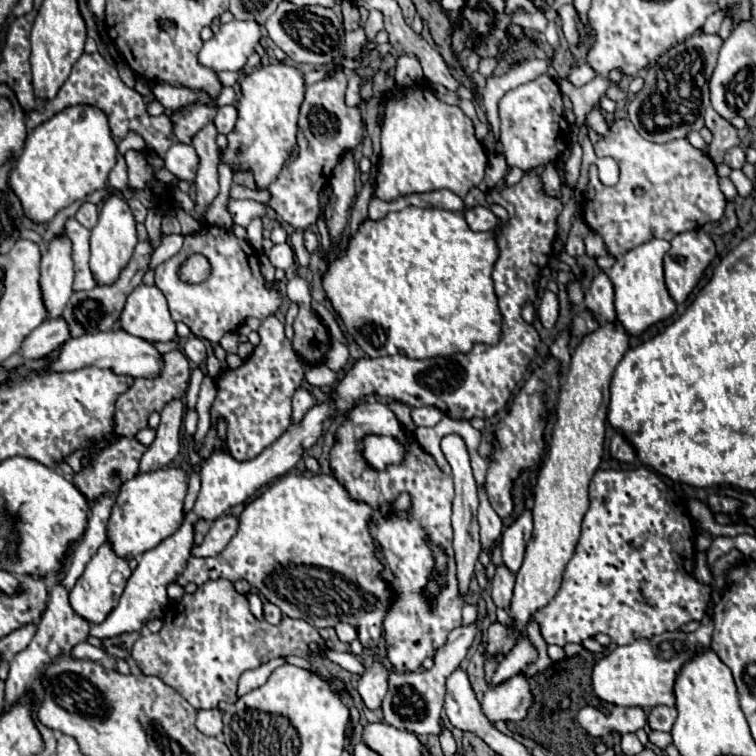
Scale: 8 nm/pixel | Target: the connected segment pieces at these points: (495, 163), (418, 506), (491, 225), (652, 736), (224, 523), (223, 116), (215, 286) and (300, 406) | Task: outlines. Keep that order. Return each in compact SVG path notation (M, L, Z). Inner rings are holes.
M503 154L489 156L488 164L489 166L486 168L484 180L478 186L484 193L490 191L487 190L487 188L491 189L495 187L497 183L505 177L509 168Z
M370 400L366 404L360 404L354 408L354 412L350 412L346 416L346 420L342 422L342 426L336 430L334 434L334 444L330 448L330 468L332 468L332 476L348 490L350 498L354 498L356 502L364 502L374 506L376 510L380 510L384 504L390 506L388 508L388 516L378 516L372 518L368 528L374 540L374 550L376 550L376 558L380 560L380 564L384 566L382 570L382 580L386 580L386 584L390 586L392 592L392 602L390 608L386 612L384 618L384 628L386 628L386 646L388 646L388 658L394 664L394 668L398 672L410 672L410 670L418 670L422 666L422 660L426 656L434 656L434 652L446 642L446 636L452 628L458 628L462 624L462 606L464 606L464 598L458 594L458 582L456 582L456 566L454 566L454 550L452 550L452 498L454 498L454 484L452 478L448 474L444 474L434 458L424 452L422 447L416 440L410 438L406 434L406 430L402 428L402 424L398 422L396 414L388 408L388 404L380 402L380 400ZM366 434L386 434L397 438L402 444L407 446L407 454L403 462L398 466L388 466L386 470L370 470L370 466L366 466L366 460L362 458L362 438L366 438ZM408 492L412 498L412 504L408 510L396 510L392 508L392 502L402 494ZM432 546L440 546L440 550L446 554L448 558L448 566L446 566L446 584L440 588L440 592L436 594L436 602L432 604L430 600L430 592L428 592L428 582L432 578L432 568L434 568L434 552Z
M474 206L464 212L464 218L474 232L490 232L498 226L498 218L486 206Z
M652 730L652 732L648 734L648 740L650 740L652 744L656 744L658 748L664 750L664 748L672 742L672 736L670 736L668 732L654 732L654 730Z
M222 516L218 520L214 520L204 542L192 546L192 556L198 556L198 558L216 556L218 552L222 552L226 548L230 538L236 534L236 528L238 528L236 516Z
M222 106L218 108L218 114L214 118L214 126L218 130L218 134L230 134L230 130L234 128L234 122L236 122L236 108L234 106Z
M212 226L208 236L186 236L184 248L156 268L156 286L164 292L172 318L184 322L198 338L206 338L212 344L218 344L226 332L236 332L250 316L266 320L282 304L280 290L270 286L260 274L252 246L240 246L240 240L230 230L218 226ZM194 254L202 254L210 262L208 284L184 284L180 280L180 266Z
M300 386L300 388L294 392L294 398L292 398L292 408L294 408L294 412L292 412L292 422L300 422L302 416L306 414L306 410L308 410L310 406L314 406L314 398L312 398L312 394L310 394L306 388Z

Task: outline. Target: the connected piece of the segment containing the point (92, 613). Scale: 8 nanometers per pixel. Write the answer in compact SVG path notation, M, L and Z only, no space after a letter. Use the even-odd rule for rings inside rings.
M102 544L100 550L94 554L94 558L86 564L86 570L78 578L76 586L70 590L70 604L72 604L72 608L82 618L86 618L88 622L94 622L94 624L102 622L114 610L114 606L118 604L130 574L132 574L132 570L128 568L128 562L124 558L118 558L108 544Z

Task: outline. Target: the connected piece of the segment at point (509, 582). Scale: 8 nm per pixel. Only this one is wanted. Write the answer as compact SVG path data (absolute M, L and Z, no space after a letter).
M506 566L496 568L496 576L492 580L492 600L498 608L506 612L510 612L512 588L514 588L514 574Z

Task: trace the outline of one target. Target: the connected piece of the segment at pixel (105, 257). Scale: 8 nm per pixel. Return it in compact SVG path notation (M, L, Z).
M110 194L102 202L100 218L98 218L98 224L92 228L92 238L90 238L90 250L92 250L90 268L92 268L96 282L98 284L112 284L118 278L120 270L130 260L136 244L138 244L136 220L134 220L134 214L132 214L128 202L120 194Z

